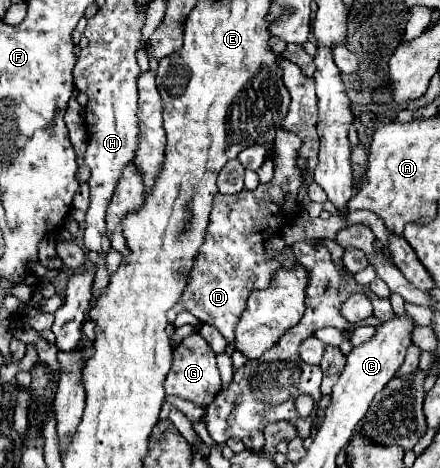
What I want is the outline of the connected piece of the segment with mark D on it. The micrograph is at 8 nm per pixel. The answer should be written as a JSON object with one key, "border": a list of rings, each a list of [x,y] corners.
{"border":[[[279,128],[272,154],[275,175],[271,183],[259,185],[255,191],[243,189],[241,195],[215,195],[207,235],[199,253],[195,255],[191,279],[181,299],[169,313],[175,315],[187,309],[203,323],[215,325],[221,331],[221,335],[229,343],[233,343],[233,331],[237,327],[237,319],[245,311],[249,293],[253,289],[269,287],[271,273],[281,265],[289,267],[295,261],[293,251],[281,253],[275,259],[265,259],[263,241],[273,237],[285,225],[285,221],[291,221],[299,211],[299,207],[295,205],[295,195],[303,181],[301,169],[297,165],[301,145],[302,141],[295,133]]]}

